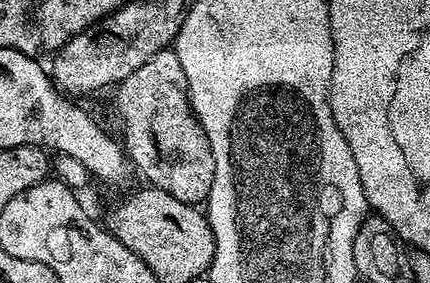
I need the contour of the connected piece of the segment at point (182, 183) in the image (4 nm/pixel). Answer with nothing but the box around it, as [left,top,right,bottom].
[113,49,212,205]

